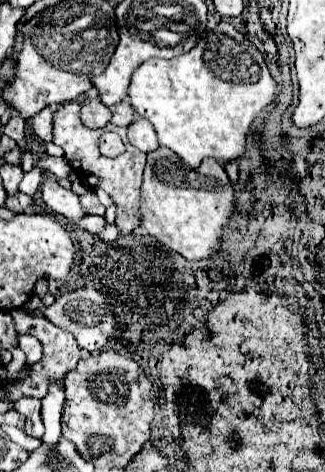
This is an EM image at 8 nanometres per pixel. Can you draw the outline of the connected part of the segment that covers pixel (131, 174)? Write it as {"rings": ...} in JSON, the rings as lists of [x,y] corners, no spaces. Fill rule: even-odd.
{"rings":[[[77,101],[63,103],[63,107],[57,109],[53,117],[53,143],[57,143],[63,151],[73,169],[79,173],[79,177],[96,192],[97,189],[103,189],[111,195],[113,203],[117,205],[117,227],[121,235],[131,233],[137,229],[137,205],[139,205],[139,187],[142,185],[143,172],[145,169],[147,155],[137,147],[133,147],[127,139],[127,127],[117,127],[117,125],[107,125],[105,129],[89,129],[81,121],[81,105]],[[115,131],[123,137],[123,143],[127,151],[115,159],[107,159],[99,153],[99,135]]]}

